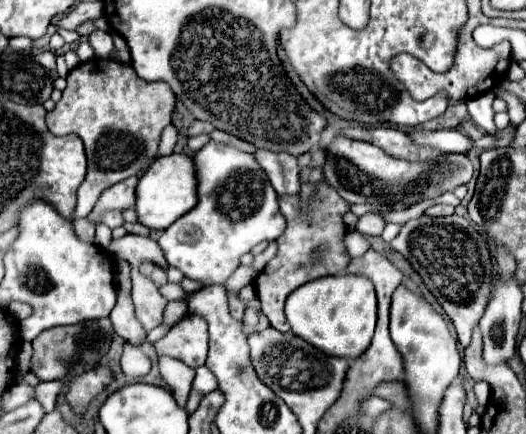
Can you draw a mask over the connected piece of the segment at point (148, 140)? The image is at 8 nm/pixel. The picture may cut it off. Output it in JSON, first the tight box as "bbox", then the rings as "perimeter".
{"bbox":[48,59,176,219],"perimeter":[[[92,59],[80,63],[66,77],[68,85],[54,111],[48,113],[48,129],[56,135],[76,133],[86,143],[88,173],[78,189],[78,205],[74,219],[86,217],[100,193],[142,171],[158,157],[160,135],[170,125],[176,97],[168,83],[140,81],[128,63],[116,59]]]}

